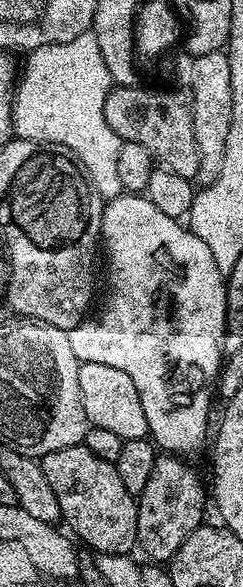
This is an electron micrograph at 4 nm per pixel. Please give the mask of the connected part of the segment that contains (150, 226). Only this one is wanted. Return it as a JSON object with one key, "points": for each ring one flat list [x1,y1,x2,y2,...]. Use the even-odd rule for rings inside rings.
{"points":[[123,192,109,199,101,207,102,212,102,233,100,235,101,245,106,250,106,266,110,269,110,295,102,306,102,311,93,318,87,316,82,319,79,326,69,331,72,352,77,356,79,363,95,362,96,364,108,364,111,368,120,368,120,372,128,372,132,384,136,384,136,392,140,392,140,405,144,407,144,420,148,420,148,434,155,447,159,451,176,454,179,456,190,456,202,445,207,445,206,429,210,426,210,401,216,398,215,386,218,375,224,365,224,351,222,338,226,334,226,280,216,268,216,260,209,250,208,244,200,240,189,230,179,219,172,216,164,216,156,204,152,204,138,192]]}

